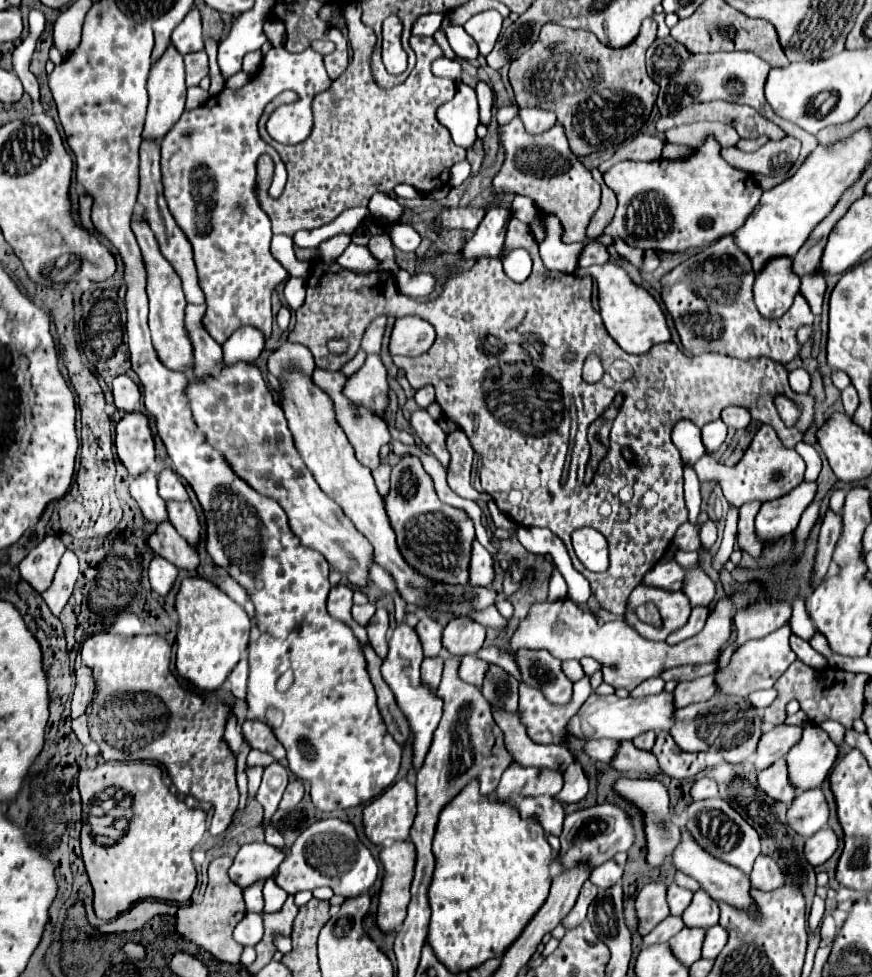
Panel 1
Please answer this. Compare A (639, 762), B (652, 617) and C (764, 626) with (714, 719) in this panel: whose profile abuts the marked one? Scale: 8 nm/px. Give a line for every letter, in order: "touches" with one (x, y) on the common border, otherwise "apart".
A: apart
B: apart
C: apart

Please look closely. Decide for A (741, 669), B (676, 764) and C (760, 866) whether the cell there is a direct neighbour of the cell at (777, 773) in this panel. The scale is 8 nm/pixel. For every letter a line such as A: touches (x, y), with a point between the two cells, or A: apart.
A: apart
B: apart
C: apart

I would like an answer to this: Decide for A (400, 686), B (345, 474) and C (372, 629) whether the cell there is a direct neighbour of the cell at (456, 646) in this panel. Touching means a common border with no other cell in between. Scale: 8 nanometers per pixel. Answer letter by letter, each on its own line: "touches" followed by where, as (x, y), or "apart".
A: apart
B: touches (462, 616)
C: apart

